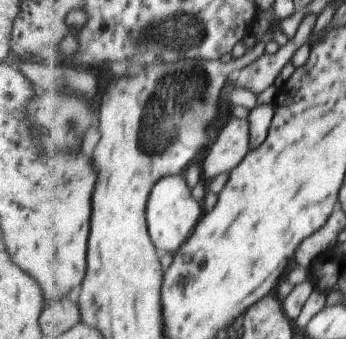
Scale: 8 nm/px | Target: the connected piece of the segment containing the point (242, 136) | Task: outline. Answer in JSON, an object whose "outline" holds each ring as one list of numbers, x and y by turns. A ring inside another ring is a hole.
{"outline":[[249,118,231,120,214,137,201,161,205,176,214,179,220,174,235,170,249,154]]}

